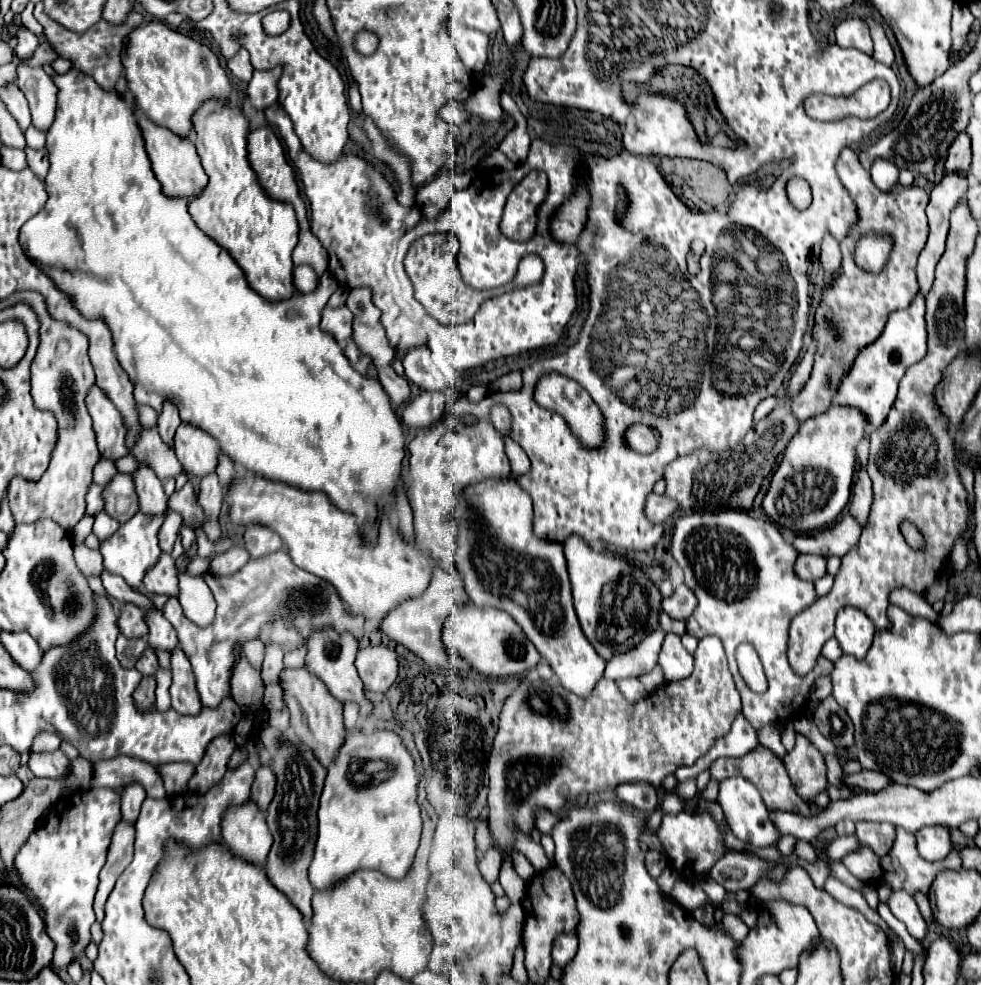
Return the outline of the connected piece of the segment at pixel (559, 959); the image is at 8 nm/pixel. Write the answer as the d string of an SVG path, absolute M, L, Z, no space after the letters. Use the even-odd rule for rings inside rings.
M571 933L571 935L559 935L555 941L553 941L553 949L551 949L551 959L553 959L553 965L559 965L559 967L565 967L577 953L577 935Z

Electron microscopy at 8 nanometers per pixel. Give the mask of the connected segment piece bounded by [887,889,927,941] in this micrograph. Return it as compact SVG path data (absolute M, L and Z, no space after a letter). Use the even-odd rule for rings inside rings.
M899 889L899 891L893 891L891 897L887 899L887 905L889 905L891 913L893 913L899 921L903 921L903 923L907 925L909 933L911 933L917 941L921 941L921 939L925 937L925 933L927 933L927 923L925 923L921 911L917 909L915 899L913 899L907 891L901 891L901 889Z

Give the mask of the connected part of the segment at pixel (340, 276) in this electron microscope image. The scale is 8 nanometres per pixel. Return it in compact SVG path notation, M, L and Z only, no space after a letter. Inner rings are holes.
M279 103L271 105L265 115L271 125L277 125L287 147L287 155L299 169L303 191L311 201L311 231L327 249L329 273L347 287L369 287L373 291L373 303L383 313L381 323L387 329L387 339L399 353L423 345L425 329L421 329L421 325L413 321L409 313L399 309L399 303L395 303L395 297L389 291L391 283L385 275L385 261L391 247L407 229L421 221L421 211L399 205L397 195L385 175L353 153L341 153L331 165L315 161L315 157L303 149L293 131L291 119Z

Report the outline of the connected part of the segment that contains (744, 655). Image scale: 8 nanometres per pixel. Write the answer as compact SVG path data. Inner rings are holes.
M743 643L737 647L737 663L739 663L739 673L749 685L751 691L763 693L767 689L767 677L763 671L763 665L759 661L759 655L753 645Z

